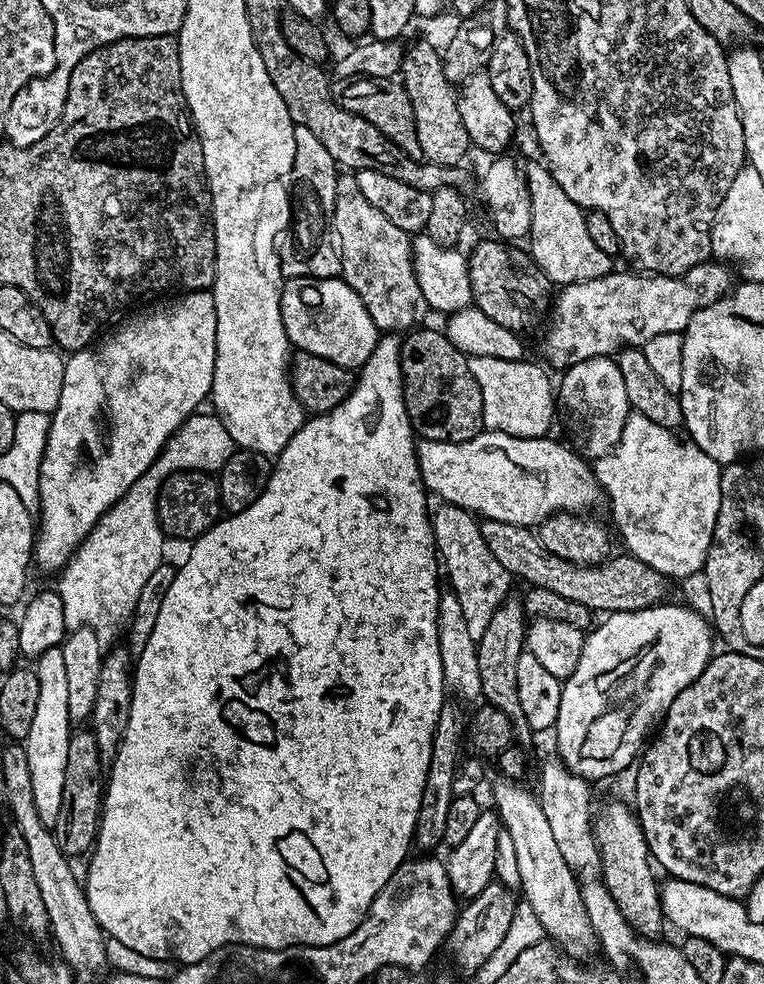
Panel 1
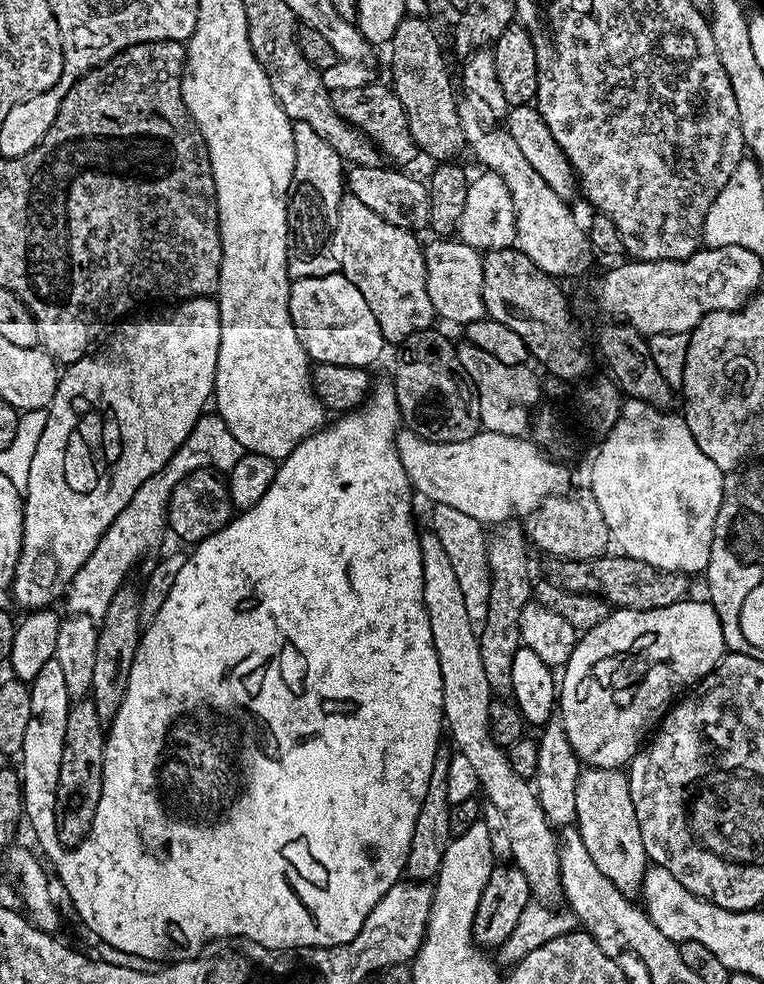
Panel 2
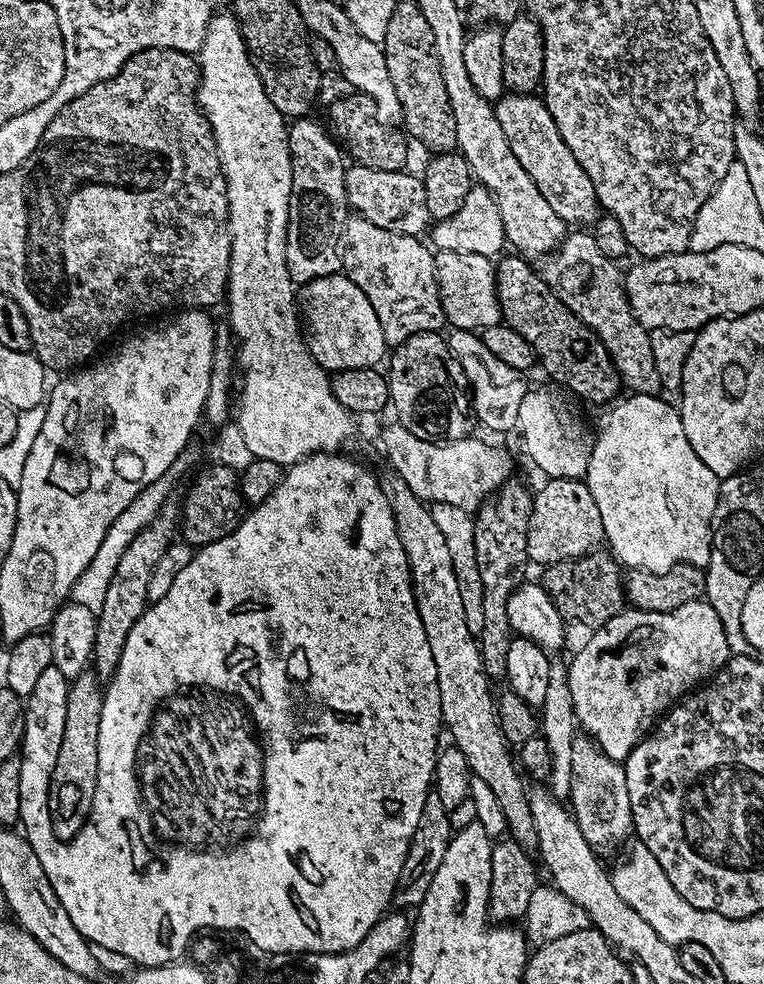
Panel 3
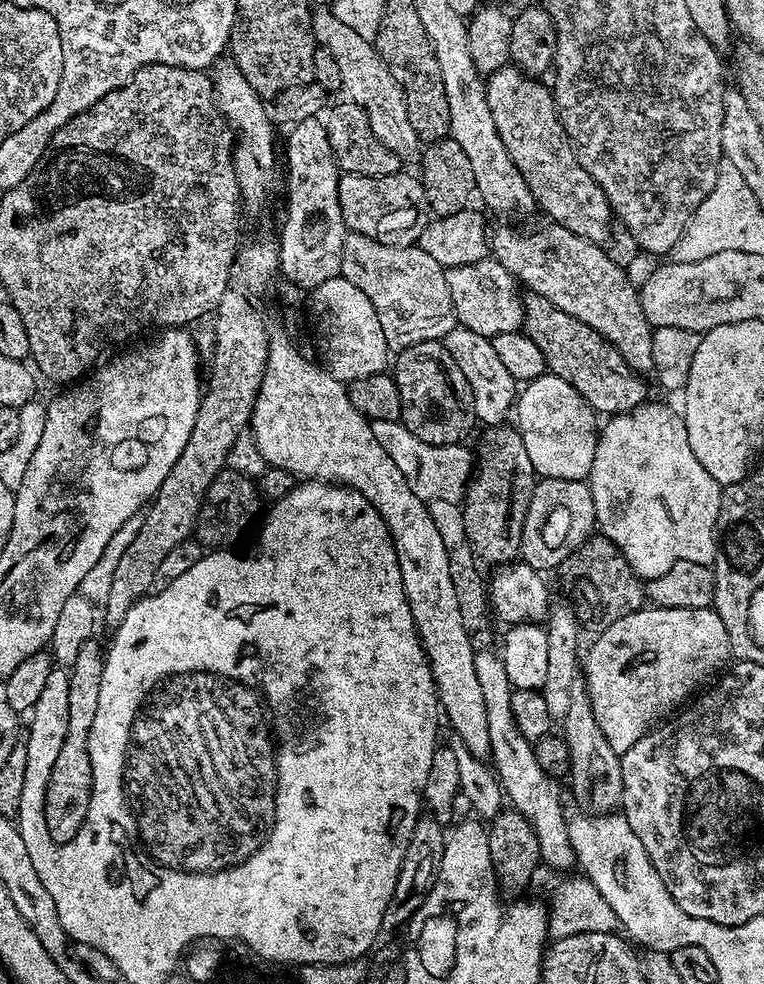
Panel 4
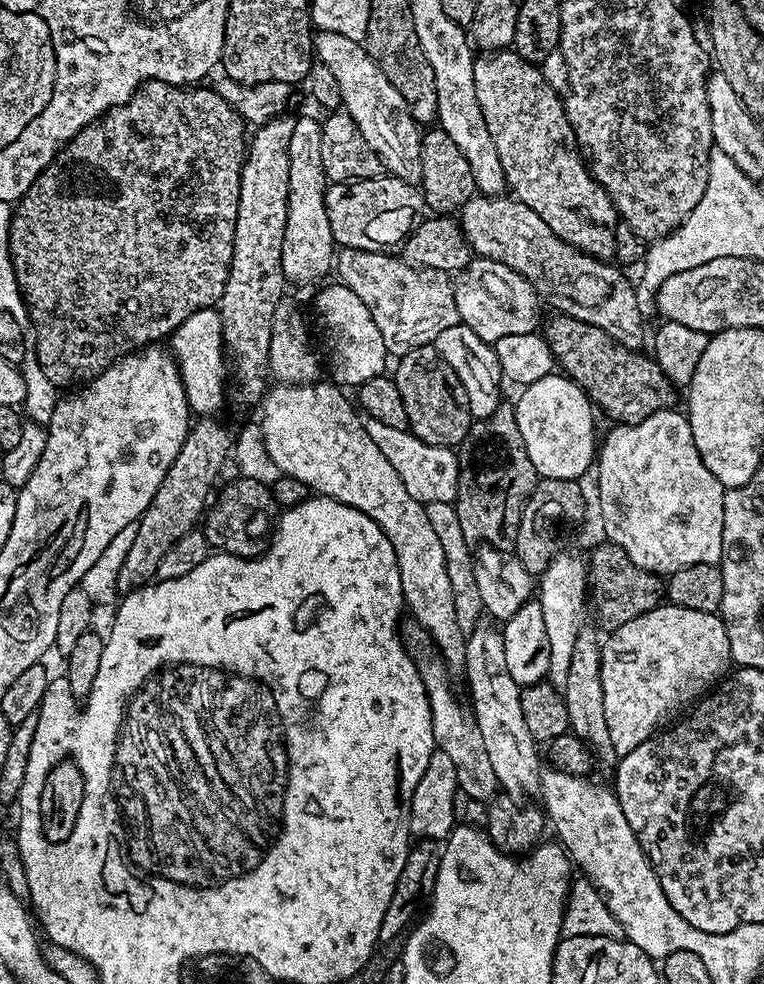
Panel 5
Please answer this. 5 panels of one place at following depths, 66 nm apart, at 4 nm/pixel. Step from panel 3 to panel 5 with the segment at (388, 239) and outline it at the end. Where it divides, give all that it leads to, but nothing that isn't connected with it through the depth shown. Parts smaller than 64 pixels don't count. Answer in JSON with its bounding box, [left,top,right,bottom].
[334,248,460,358]

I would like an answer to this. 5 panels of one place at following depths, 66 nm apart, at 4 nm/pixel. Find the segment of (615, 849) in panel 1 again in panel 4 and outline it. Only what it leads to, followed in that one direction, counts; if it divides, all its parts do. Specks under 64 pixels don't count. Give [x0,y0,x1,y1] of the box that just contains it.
[562,687,624,814]

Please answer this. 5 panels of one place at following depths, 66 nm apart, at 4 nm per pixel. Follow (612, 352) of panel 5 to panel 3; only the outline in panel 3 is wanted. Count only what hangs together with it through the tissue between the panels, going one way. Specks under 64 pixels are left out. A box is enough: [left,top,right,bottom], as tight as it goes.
[495,255,622,404]

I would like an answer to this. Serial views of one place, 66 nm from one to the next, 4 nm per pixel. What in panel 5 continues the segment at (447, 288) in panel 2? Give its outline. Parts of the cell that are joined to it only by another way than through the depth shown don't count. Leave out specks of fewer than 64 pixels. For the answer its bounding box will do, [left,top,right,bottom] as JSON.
[454,258,541,346]

